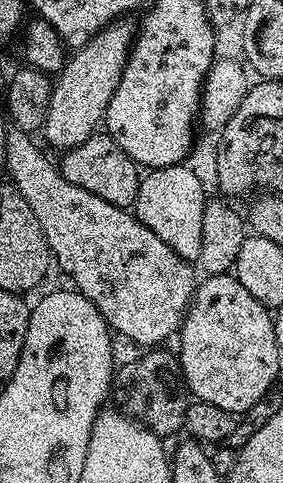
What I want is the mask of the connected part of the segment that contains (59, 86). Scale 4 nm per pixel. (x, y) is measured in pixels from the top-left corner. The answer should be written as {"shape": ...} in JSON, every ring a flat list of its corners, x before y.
{"shape":[[119,16,108,21,111,22,108,26,103,26,100,30,98,27,89,41,78,47,68,57,62,70,58,71,51,88,49,112,43,121,41,134,59,152,66,152,89,140,104,125,109,100,113,100,113,92,117,92,117,84,121,84,127,57,131,55,131,47,135,45,137,26,127,18,130,17]]}

